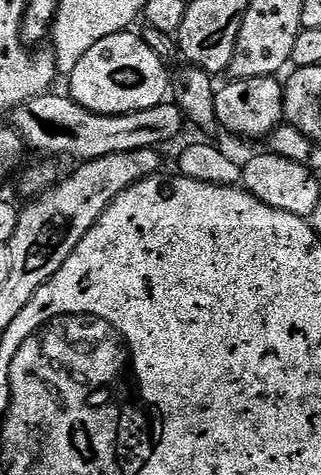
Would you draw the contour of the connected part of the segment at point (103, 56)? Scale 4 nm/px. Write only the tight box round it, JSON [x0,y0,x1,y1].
[67,30,170,116]

